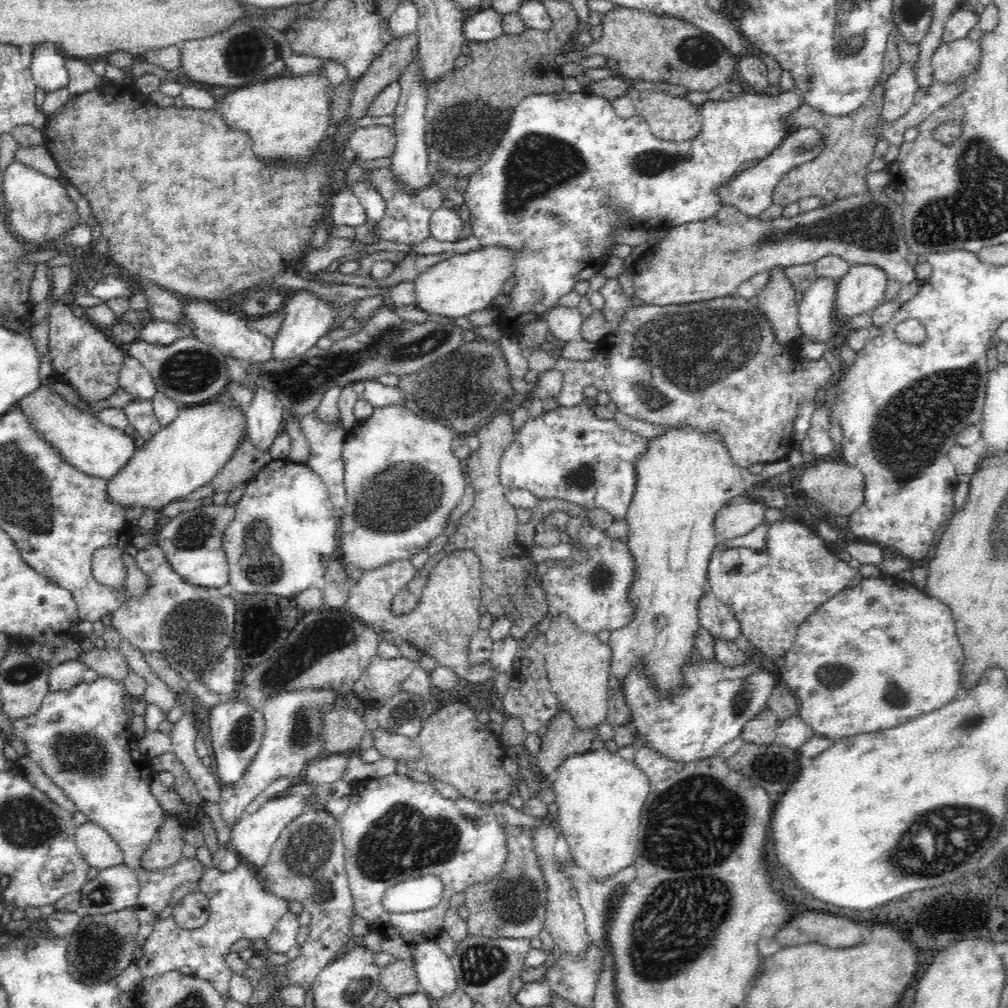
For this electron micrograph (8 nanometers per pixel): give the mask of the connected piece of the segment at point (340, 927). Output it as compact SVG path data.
M310 809L296 816L272 846L267 863L255 871L265 892L288 902L298 900L311 914L310 932L299 948L300 955L286 964L291 984L310 989L322 968L344 953L356 915L345 869L343 834L337 819L326 810Z

